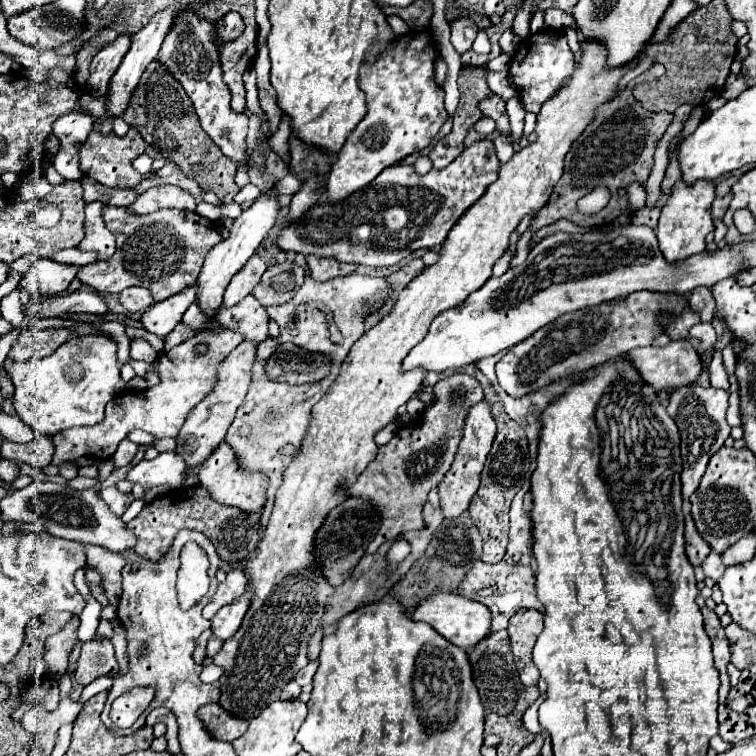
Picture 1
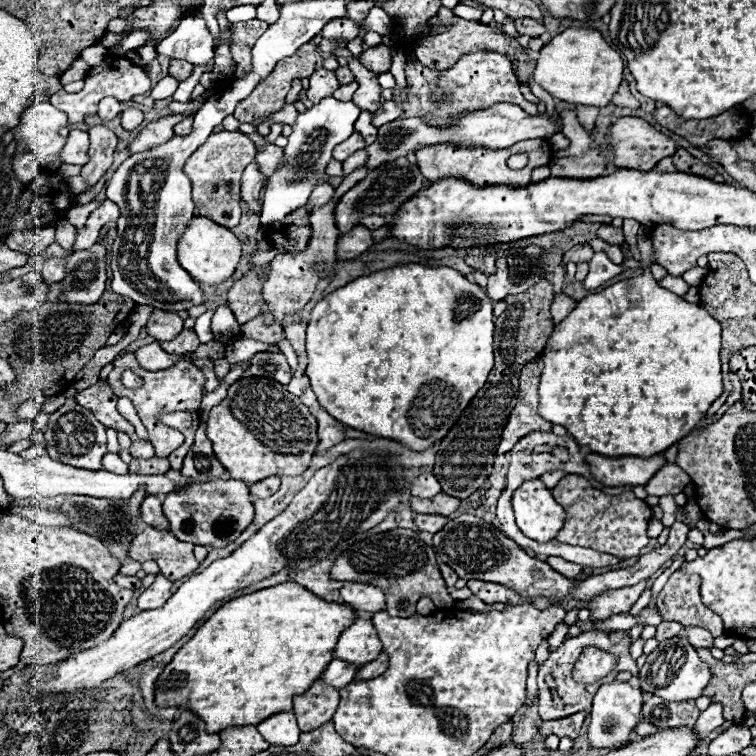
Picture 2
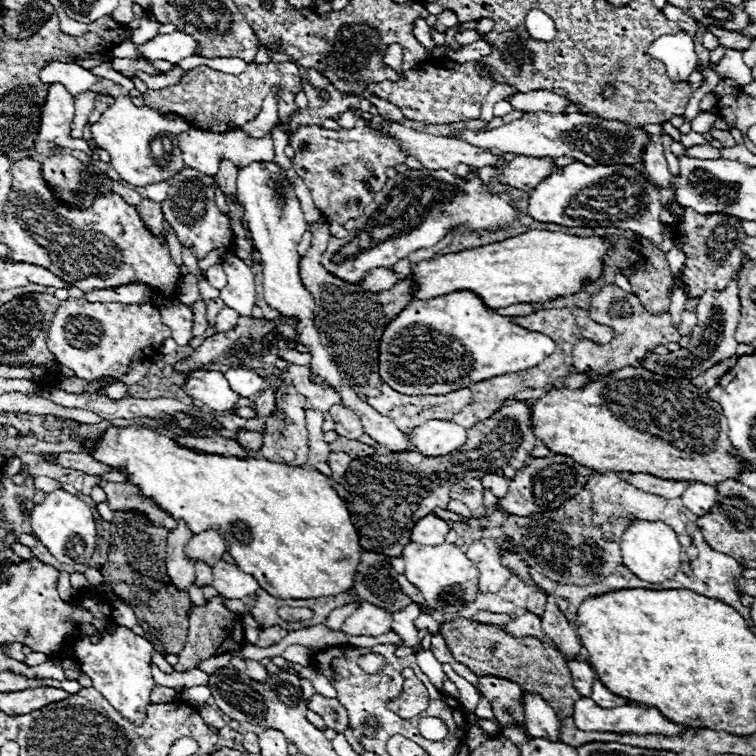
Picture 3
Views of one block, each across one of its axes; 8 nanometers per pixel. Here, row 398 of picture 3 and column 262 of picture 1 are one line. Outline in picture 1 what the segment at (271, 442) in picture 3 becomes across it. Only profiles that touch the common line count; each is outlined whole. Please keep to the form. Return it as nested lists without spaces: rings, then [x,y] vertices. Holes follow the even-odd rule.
[[[286,260],[282,264],[272,264],[264,272],[262,280],[252,290],[252,296],[258,298],[262,306],[286,304],[300,290],[302,282],[304,282],[304,268],[300,268],[292,260]]]

